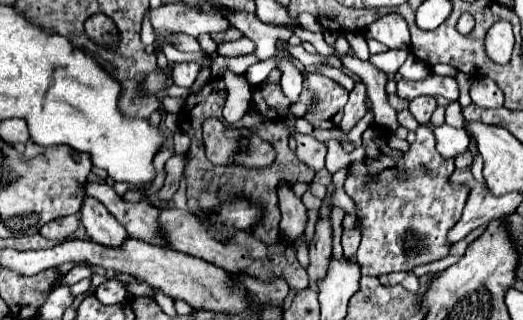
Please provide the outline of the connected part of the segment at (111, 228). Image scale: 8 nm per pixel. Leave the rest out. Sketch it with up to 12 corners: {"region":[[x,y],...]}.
{"region":[[92,196],[82,202],[80,220],[90,240],[118,246],[124,226]]}

